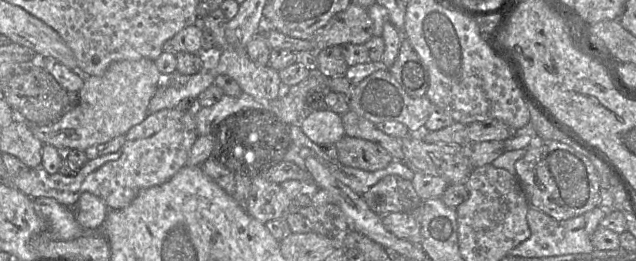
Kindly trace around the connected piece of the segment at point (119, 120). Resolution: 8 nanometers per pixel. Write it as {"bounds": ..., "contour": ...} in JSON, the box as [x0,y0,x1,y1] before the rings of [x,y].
{"bounds":[30,59,161,152],"contour":[[[150,59],[113,62],[103,75],[84,77],[84,85],[79,91],[80,101],[75,108],[65,112],[53,124],[30,125],[30,128],[43,145],[50,144],[62,152],[69,149],[89,150],[94,145],[126,135],[133,126],[141,123],[147,117],[149,102],[161,80],[161,73]]]}

